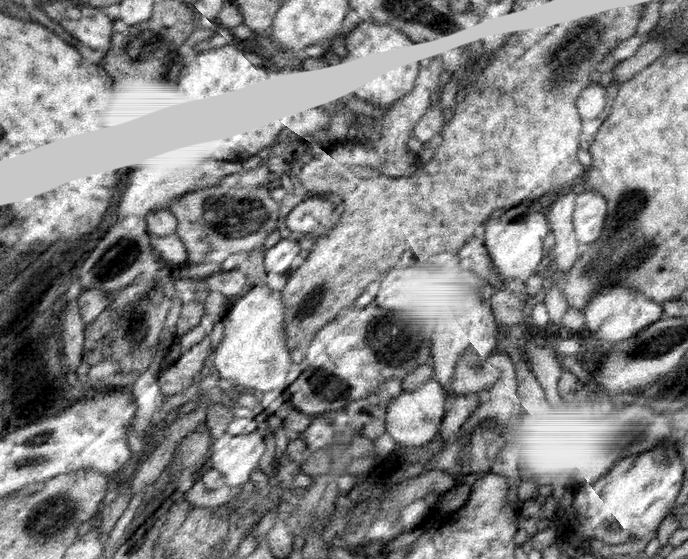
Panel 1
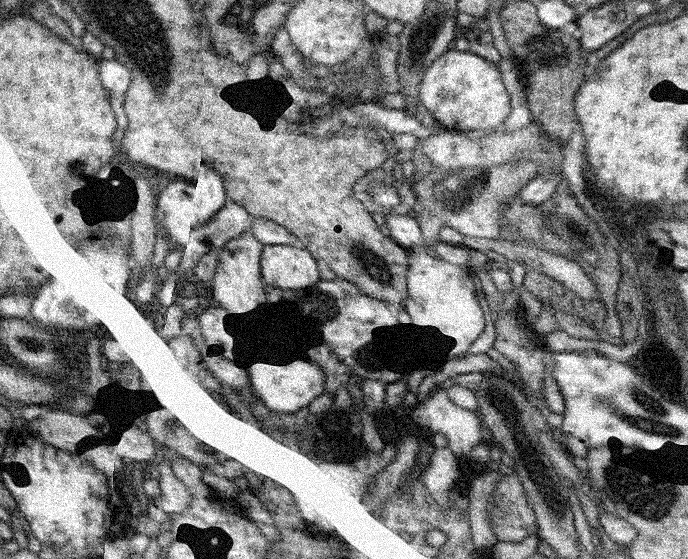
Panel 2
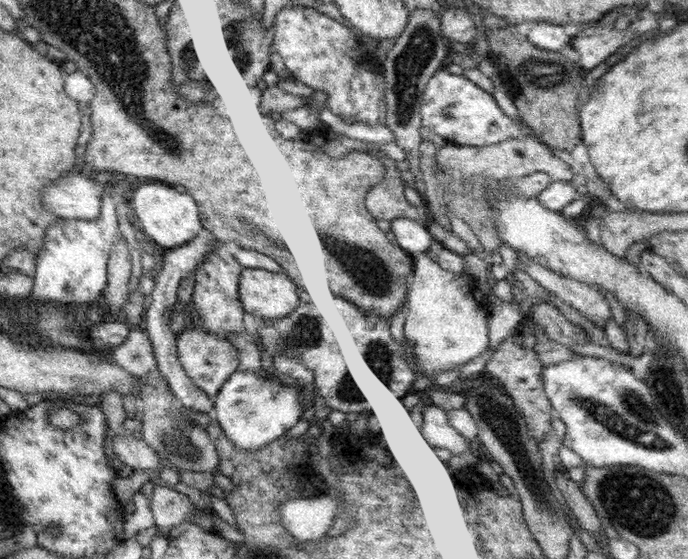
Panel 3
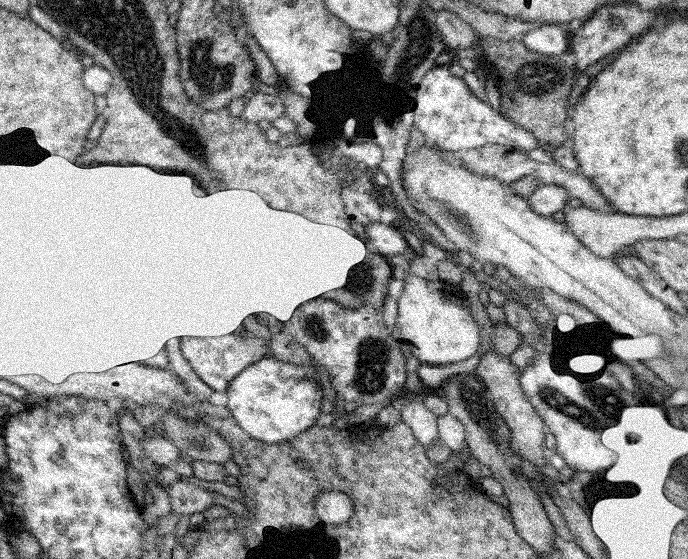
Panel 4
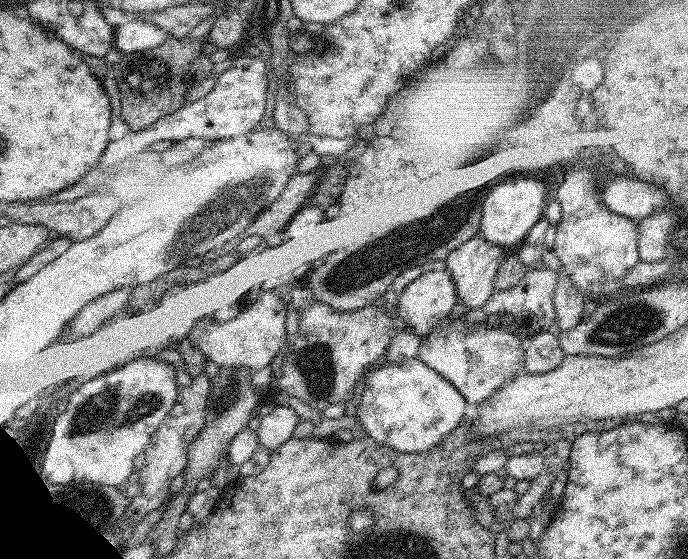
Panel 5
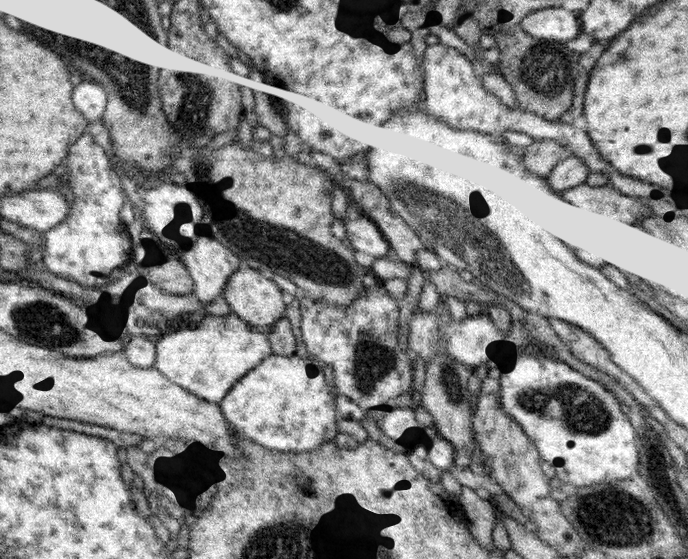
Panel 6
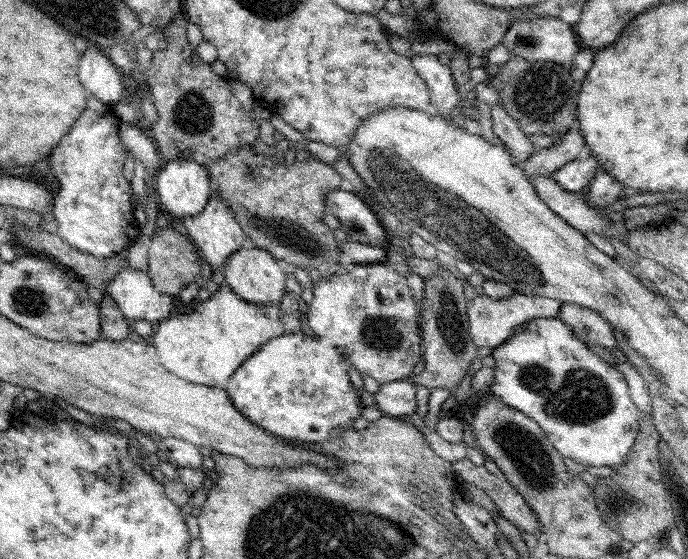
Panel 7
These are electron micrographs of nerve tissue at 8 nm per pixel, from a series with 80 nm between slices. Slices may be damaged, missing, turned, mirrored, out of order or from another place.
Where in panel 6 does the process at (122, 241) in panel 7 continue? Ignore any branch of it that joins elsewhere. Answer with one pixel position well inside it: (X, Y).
(93, 241)

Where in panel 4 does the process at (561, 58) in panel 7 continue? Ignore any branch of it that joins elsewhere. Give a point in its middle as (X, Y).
(545, 40)

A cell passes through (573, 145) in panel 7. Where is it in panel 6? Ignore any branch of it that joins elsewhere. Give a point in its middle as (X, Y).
(541, 157)

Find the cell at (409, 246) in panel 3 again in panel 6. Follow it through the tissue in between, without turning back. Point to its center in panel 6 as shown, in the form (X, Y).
(364, 236)

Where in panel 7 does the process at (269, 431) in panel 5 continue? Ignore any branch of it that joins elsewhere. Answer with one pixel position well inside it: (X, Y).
(398, 399)

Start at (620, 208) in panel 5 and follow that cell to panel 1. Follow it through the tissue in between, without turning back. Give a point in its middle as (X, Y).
(589, 211)

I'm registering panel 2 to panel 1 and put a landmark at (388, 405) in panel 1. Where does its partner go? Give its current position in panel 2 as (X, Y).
(312, 373)

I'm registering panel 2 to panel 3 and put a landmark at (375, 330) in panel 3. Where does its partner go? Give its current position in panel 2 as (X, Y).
(382, 308)

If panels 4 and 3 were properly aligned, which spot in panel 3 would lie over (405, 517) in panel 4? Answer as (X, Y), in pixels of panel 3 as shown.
(383, 526)

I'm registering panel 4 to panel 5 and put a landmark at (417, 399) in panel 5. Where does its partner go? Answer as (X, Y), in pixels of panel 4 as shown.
(273, 389)

